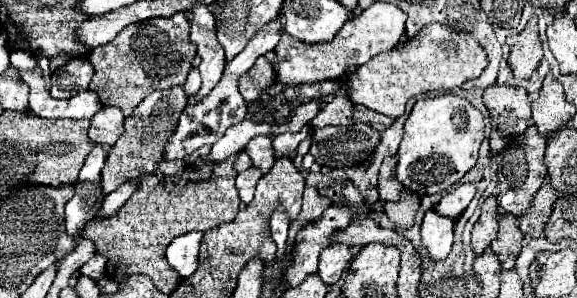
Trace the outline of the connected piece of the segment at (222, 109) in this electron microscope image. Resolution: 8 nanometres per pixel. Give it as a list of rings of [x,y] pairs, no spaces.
[[[273,20],[269,22],[269,26],[265,26],[265,30],[257,32],[249,44],[245,46],[245,50],[235,56],[231,62],[227,62],[225,66],[225,72],[219,80],[219,84],[199,102],[191,102],[189,106],[185,106],[185,110],[181,112],[179,116],[179,124],[175,128],[175,132],[167,138],[165,142],[165,152],[163,152],[163,158],[161,160],[177,160],[177,158],[185,158],[189,154],[193,154],[195,150],[203,148],[203,146],[213,146],[223,134],[227,128],[239,124],[245,114],[247,114],[247,104],[245,100],[241,98],[241,92],[239,92],[239,78],[255,64],[255,60],[263,54],[267,54],[269,50],[273,50],[273,46],[277,46],[279,42],[279,30],[281,30],[281,20]]]

